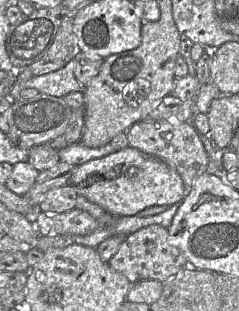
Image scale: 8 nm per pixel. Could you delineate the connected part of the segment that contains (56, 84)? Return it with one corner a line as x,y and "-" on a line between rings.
74,59
65,63
57,71
44,75
33,76
26,82
25,88
35,88
40,93
55,97
64,97
70,92
84,92
74,76

